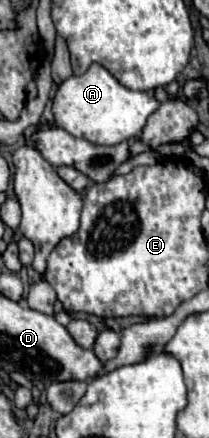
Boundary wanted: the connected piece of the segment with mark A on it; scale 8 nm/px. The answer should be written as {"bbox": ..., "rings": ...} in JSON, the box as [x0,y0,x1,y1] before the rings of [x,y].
{"bbox":[52,64,160,144],"rings":[[[92,64],[84,74],[70,76],[58,86],[52,112],[60,128],[72,136],[82,136],[94,144],[118,144],[142,134],[146,120],[160,108],[154,92],[134,92],[122,86],[104,66]]]}

